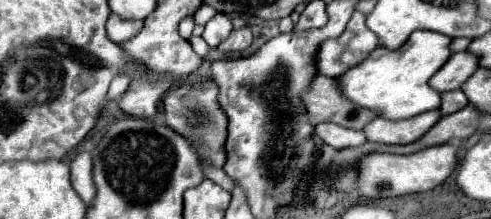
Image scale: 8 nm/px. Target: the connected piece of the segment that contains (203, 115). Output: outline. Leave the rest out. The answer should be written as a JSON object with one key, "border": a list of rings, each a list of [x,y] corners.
{"border":[[[205,81],[204,84],[182,84],[180,88],[174,88],[172,92],[166,94],[164,98],[164,120],[166,126],[170,126],[172,130],[176,130],[178,134],[186,136],[190,142],[194,140],[202,140],[204,148],[200,150],[200,154],[208,154],[210,162],[218,168],[224,166],[226,162],[226,150],[224,150],[224,142],[226,142],[226,126],[228,120],[224,116],[224,112],[220,112],[220,104],[216,100],[218,96],[218,84],[213,81]]]}

